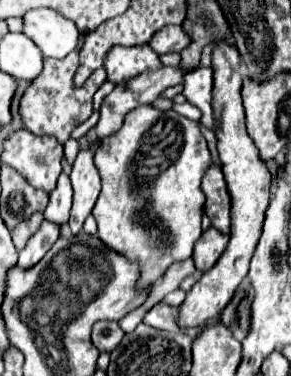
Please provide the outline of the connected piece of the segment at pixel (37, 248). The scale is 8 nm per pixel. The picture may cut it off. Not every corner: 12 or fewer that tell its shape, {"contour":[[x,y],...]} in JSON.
{"contour":[[43,220],[19,252],[21,268],[35,266],[55,244],[61,229]]}

